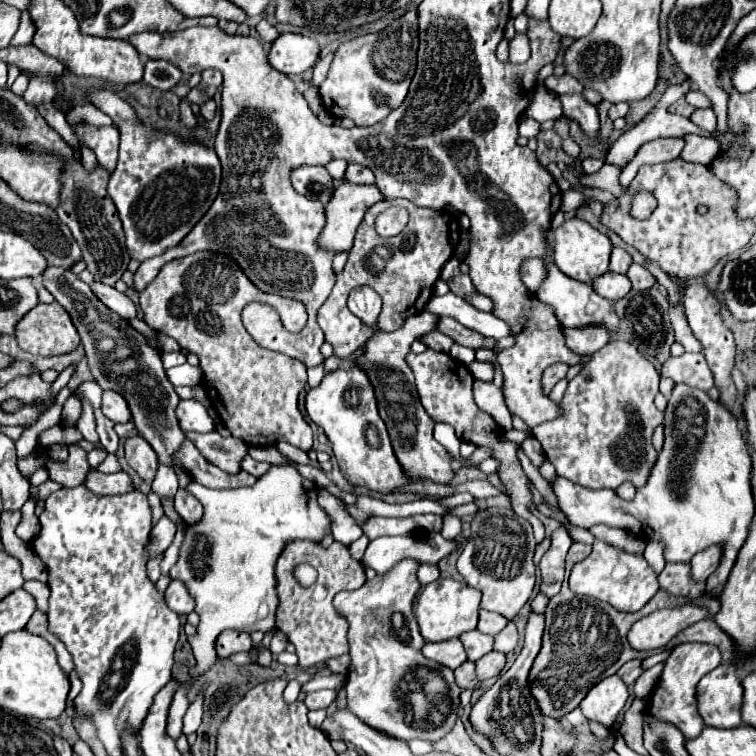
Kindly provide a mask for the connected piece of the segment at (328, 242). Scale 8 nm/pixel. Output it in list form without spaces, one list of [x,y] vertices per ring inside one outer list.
[[[344,180],[326,206],[322,246],[332,254],[348,252],[366,210],[380,200],[384,200],[384,196],[376,184],[352,184]]]

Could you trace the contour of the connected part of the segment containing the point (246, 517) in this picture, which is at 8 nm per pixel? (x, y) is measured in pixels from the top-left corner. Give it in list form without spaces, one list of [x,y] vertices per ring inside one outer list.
[[[272,466],[258,482],[250,488],[236,490],[212,490],[190,482],[186,486],[202,506],[204,516],[194,528],[186,530],[184,544],[180,548],[180,558],[170,570],[172,578],[186,582],[190,594],[196,600],[196,612],[200,624],[194,636],[188,636],[196,666],[190,668],[190,682],[180,684],[170,704],[168,734],[175,740],[182,734],[182,718],[190,706],[188,690],[190,686],[210,670],[216,662],[214,642],[218,634],[226,628],[238,632],[274,632],[276,624],[276,578],[274,562],[286,546],[286,542],[296,538],[308,538],[320,542],[326,532],[330,532],[330,518],[318,506],[318,488],[302,478],[294,468]]]

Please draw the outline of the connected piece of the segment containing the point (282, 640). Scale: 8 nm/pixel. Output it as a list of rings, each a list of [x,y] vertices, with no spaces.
[[[278,630],[278,632],[272,636],[272,642],[270,642],[270,650],[272,650],[272,654],[278,656],[280,652],[286,650],[286,646],[288,646],[288,640],[286,640],[286,636]]]

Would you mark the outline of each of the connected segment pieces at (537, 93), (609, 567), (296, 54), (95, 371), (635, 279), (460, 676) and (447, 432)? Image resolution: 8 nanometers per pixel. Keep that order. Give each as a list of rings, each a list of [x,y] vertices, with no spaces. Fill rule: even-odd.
[[[550,64],[544,66],[538,73],[536,79],[536,90],[534,90],[534,98],[526,110],[526,116],[538,120],[540,124],[546,122],[546,120],[556,120],[562,116],[562,104],[560,104],[560,98],[550,92],[543,84],[548,76],[553,74],[554,65],[550,68]]]
[[[594,540],[590,556],[572,568],[570,590],[574,594],[584,594],[608,602],[622,612],[638,612],[660,590],[660,584],[658,574],[648,566],[642,554],[630,554],[602,540]]]
[[[286,32],[286,34],[280,34],[278,40],[272,44],[268,62],[278,72],[292,76],[312,68],[318,56],[320,56],[320,46],[314,38]]]
[[[48,266],[46,274],[42,274],[42,284],[44,288],[56,298],[60,306],[66,308],[66,312],[72,316],[74,326],[78,328],[78,334],[84,342],[86,358],[90,372],[98,386],[102,390],[114,390],[120,392],[130,410],[132,410],[132,420],[136,424],[136,430],[140,436],[144,436],[154,452],[158,454],[160,462],[170,462],[170,466],[176,470],[172,462],[174,450],[186,440],[184,432],[178,426],[178,420],[174,418],[174,406],[178,406],[180,398],[174,392],[174,386],[166,378],[166,370],[162,366],[160,354],[154,352],[144,336],[136,332],[124,318],[108,310],[90,290],[88,284],[76,278],[70,270],[58,268],[58,266]]]
[[[632,264],[628,270],[628,278],[632,280],[632,288],[634,290],[648,290],[654,286],[654,276],[640,264]]]
[[[464,662],[460,668],[454,670],[456,682],[460,688],[470,688],[474,690],[478,686],[478,676],[476,676],[476,664],[474,662]]]
[[[436,424],[436,428],[434,428],[434,438],[436,438],[442,446],[446,446],[446,450],[450,450],[450,454],[454,454],[456,460],[464,460],[464,458],[460,456],[460,438],[456,436],[456,432],[454,432],[454,428],[452,428],[450,424]]]

